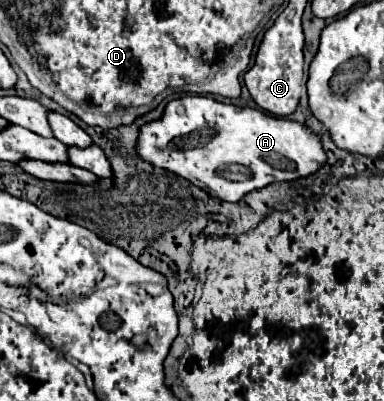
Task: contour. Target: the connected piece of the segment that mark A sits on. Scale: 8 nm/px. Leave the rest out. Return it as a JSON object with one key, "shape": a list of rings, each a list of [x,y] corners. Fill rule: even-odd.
{"shape":[[[184,96],[176,98],[166,106],[166,112],[160,120],[146,124],[140,130],[138,154],[154,166],[162,166],[194,186],[206,190],[214,198],[226,202],[238,202],[248,192],[260,190],[274,182],[294,182],[316,174],[328,160],[320,136],[310,132],[304,124],[294,120],[276,118],[256,108],[240,108],[234,104],[222,104],[210,96]]]}

